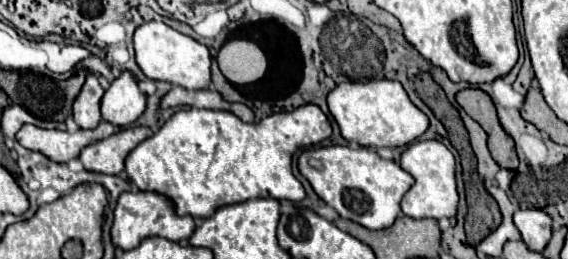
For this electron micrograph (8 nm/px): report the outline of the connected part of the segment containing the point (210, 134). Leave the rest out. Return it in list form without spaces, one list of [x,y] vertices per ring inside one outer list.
[[[303,104],[293,112],[271,114],[261,122],[243,122],[227,110],[179,110],[151,138],[141,142],[125,162],[129,182],[143,192],[157,192],[173,202],[177,216],[209,218],[217,208],[251,198],[275,198],[299,202],[305,198],[303,184],[291,172],[291,156],[307,144],[319,144],[331,136],[331,122],[315,104]]]

